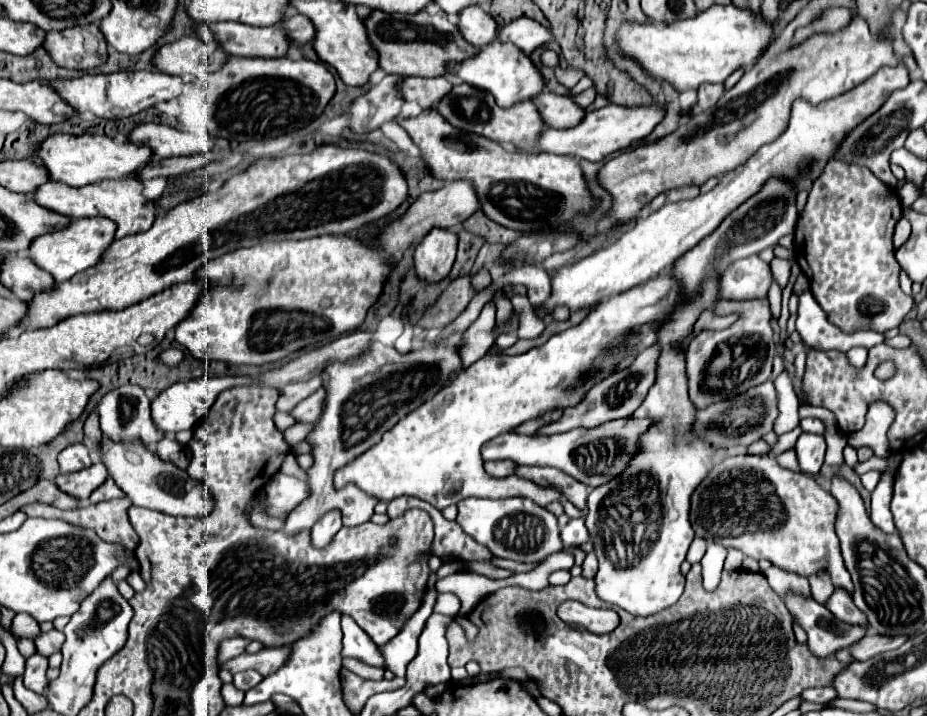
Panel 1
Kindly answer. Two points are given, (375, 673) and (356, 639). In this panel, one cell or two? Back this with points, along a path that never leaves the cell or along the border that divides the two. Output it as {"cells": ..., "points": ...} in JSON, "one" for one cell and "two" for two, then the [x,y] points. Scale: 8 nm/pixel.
{"cells":"two","points":[[343,659],[355,658],[355,661],[360,661],[361,663],[366,663],[367,665],[384,669]]}

